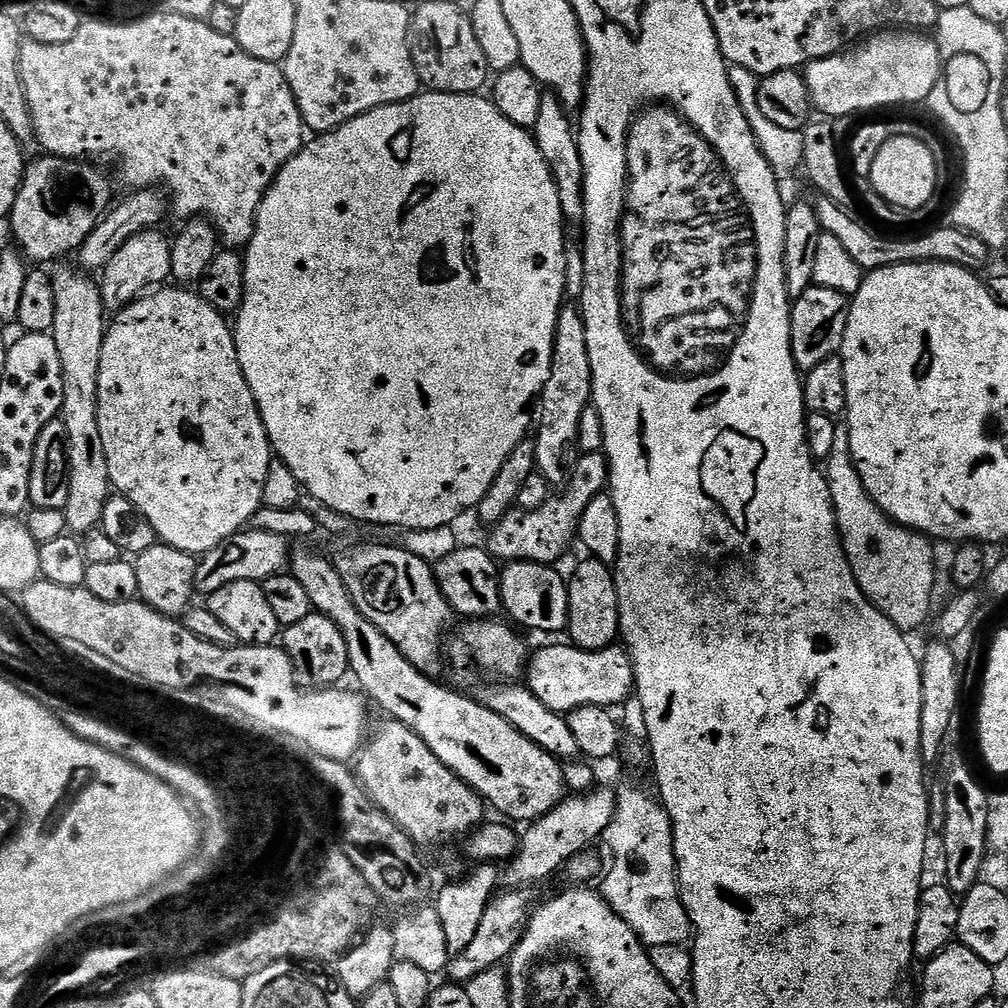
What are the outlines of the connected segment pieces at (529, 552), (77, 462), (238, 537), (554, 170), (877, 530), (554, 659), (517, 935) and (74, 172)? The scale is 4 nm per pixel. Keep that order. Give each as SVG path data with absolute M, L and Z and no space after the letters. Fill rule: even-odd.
M603 452L583 453L577 459L568 483L563 485L561 496L549 495L545 504L529 512L510 511L498 523L491 525L486 536L488 553L497 562L525 560L531 564L555 565L555 560L562 559L564 551L577 539L578 521L586 506L607 488L608 459Z
M60 268L52 276L54 326L50 334L62 362L64 397L60 411L68 440L70 497L63 510L69 531L83 534L99 525L104 503L112 490L98 427L98 362L102 360L106 313L99 283L88 277L91 275L73 268Z
M245 530L237 532L224 544L199 557L194 568L194 588L201 594L222 590L230 582L263 582L271 576L279 576L290 564L289 537L268 532Z
M545 94L538 106L538 122L530 129L536 137L538 150L550 166L554 186L558 186L558 202L562 206L564 223L569 229L584 227L584 175L582 174L582 154L578 154L578 142L574 131L574 120L557 96Z
M837 427L834 450L830 450L826 461L826 475L840 542L858 586L870 603L894 622L896 628L912 634L915 628L927 622L928 607L932 604L932 583L936 580L936 572L932 569L933 541L897 524L895 520L889 520L887 514L869 498L868 491L860 485L860 475L848 449L847 427Z
M571 643L552 644L531 653L526 667L526 687L550 710L567 714L582 706L598 706L609 710L623 705L634 692L634 670L627 651L609 646L597 652L586 652Z
M504 890L493 897L486 906L486 914L482 914L482 922L478 922L478 931L470 941L466 950L455 953L448 961L446 976L452 982L467 982L482 970L490 970L503 965L511 956L518 942L524 936L524 927L528 925L528 917L534 911L531 891L528 890Z
M47 154L41 157L41 160L36 160L33 164L31 161L25 167L18 198L12 207L10 225L12 224L12 236L16 239L15 247L29 261L37 260L40 263L37 265L48 266L44 264L79 249L100 217L109 211L113 200L107 178L98 169L91 168L91 163L62 160L58 156ZM59 192L68 200L52 200L48 208L44 208L44 200Z

